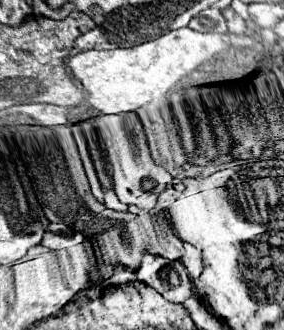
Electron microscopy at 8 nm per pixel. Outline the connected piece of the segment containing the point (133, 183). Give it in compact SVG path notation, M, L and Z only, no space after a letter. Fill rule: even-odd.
M99 115L95 117L95 123L97 123L97 129L101 131L103 139L105 139L105 147L107 147L107 153L109 153L109 161L113 165L113 189L119 197L121 203L125 205L137 205L141 209L153 209L155 203L157 203L157 197L159 193L171 183L171 175L167 169L163 167L157 167L151 159L151 153L145 153L145 151L139 151L127 129L125 129L125 121L121 115Z

